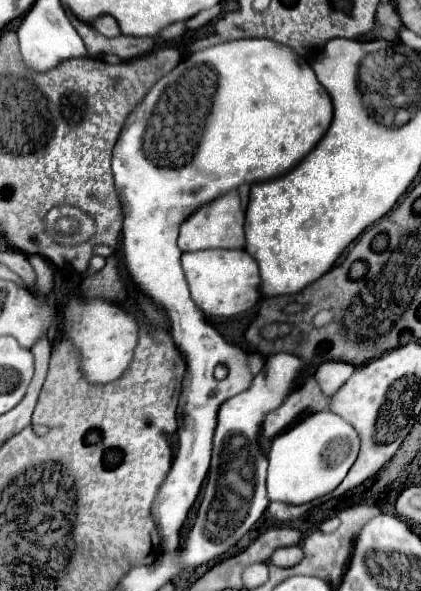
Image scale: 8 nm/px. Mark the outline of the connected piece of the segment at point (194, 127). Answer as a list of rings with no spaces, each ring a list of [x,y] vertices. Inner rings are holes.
[[[247,38],[195,52],[193,56],[185,58],[175,70],[163,76],[153,86],[153,90],[149,90],[143,102],[137,104],[135,110],[127,116],[119,140],[113,148],[115,188],[125,212],[121,246],[123,264],[135,286],[143,294],[151,296],[167,312],[173,342],[187,360],[187,374],[177,408],[179,450],[169,476],[151,506],[153,520],[163,536],[163,548],[169,552],[177,550],[179,546],[179,530],[207,476],[219,404],[247,390],[255,378],[247,366],[247,352],[227,342],[213,326],[209,326],[203,318],[203,312],[191,300],[189,286],[181,268],[181,250],[177,248],[179,226],[195,212],[195,208],[209,204],[211,200],[227,194],[233,188],[239,188],[241,184],[265,182],[287,174],[323,138],[331,124],[331,118],[331,98],[327,96],[327,90],[315,80],[315,72],[303,58],[299,58],[291,48],[275,44],[273,40]],[[221,362],[227,364],[229,376],[225,380],[215,380],[213,370]]]

